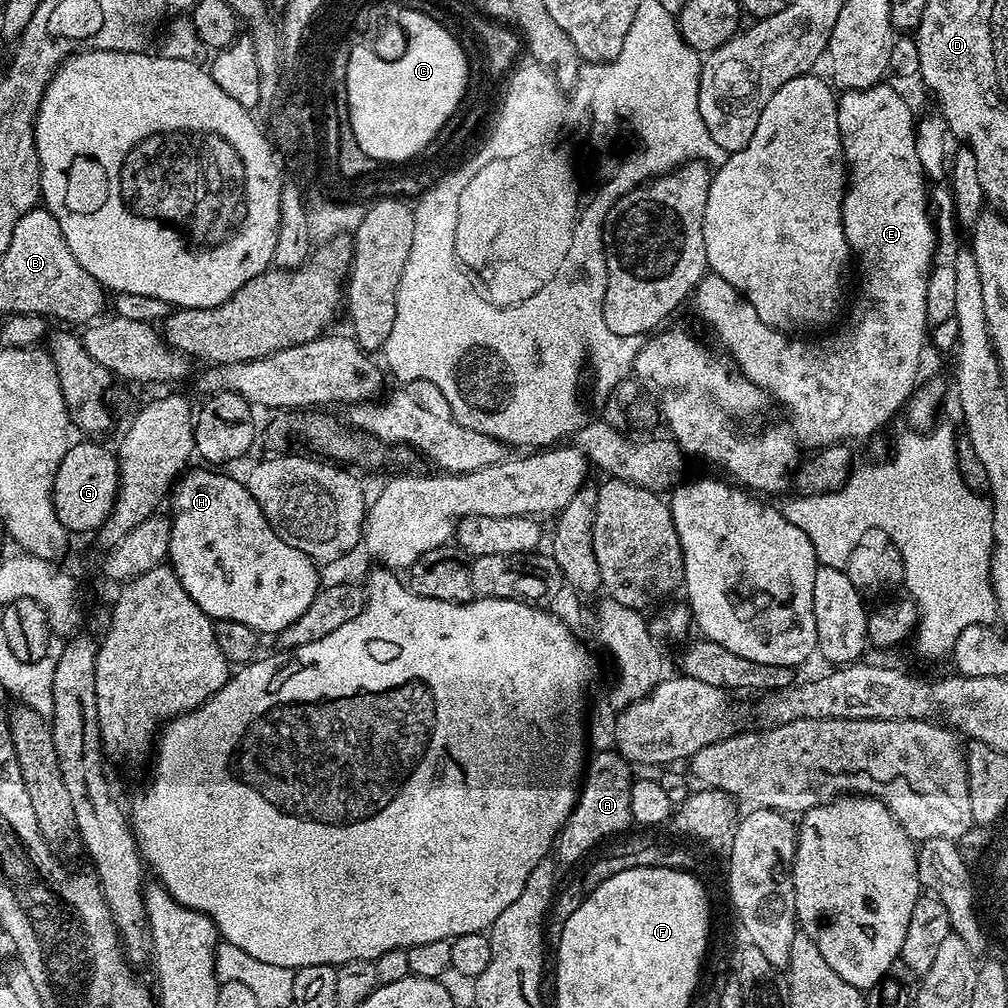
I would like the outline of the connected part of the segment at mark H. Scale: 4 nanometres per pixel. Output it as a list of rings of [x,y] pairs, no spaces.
[[[207,467],[194,468],[181,475],[170,493],[172,529],[167,559],[172,571],[182,582],[186,594],[190,594],[190,598],[194,598],[194,602],[198,602],[200,609],[213,621],[233,619],[252,627],[256,633],[278,634],[290,626],[298,614],[306,614],[310,602],[314,602],[316,593],[320,591],[322,581],[316,573],[316,561],[278,538],[266,514],[262,514],[262,506],[254,502],[243,479],[235,480],[232,476],[223,476],[220,473],[223,471]]]

